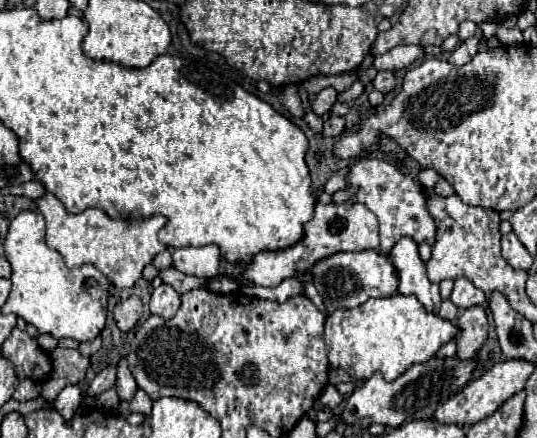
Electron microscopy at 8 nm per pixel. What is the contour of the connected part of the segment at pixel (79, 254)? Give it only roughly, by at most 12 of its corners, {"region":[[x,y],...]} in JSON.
{"region":[[51,192],[35,204],[47,244],[69,268],[93,264],[131,288],[167,222],[113,220],[97,208],[67,214]]}

